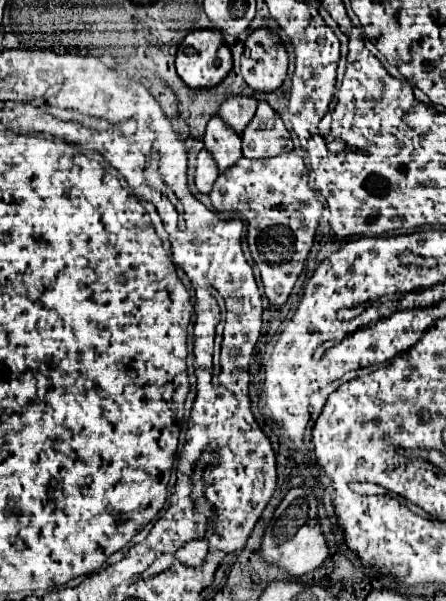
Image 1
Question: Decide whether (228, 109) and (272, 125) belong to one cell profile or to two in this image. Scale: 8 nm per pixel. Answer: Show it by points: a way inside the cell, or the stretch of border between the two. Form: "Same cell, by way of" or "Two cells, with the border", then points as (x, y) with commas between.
Two cells, with the border (240, 134), (243, 134), (245, 127), (247, 127), (247, 125), (251, 122), (251, 119), (253, 119), (253, 117), (255, 116), (258, 103)

